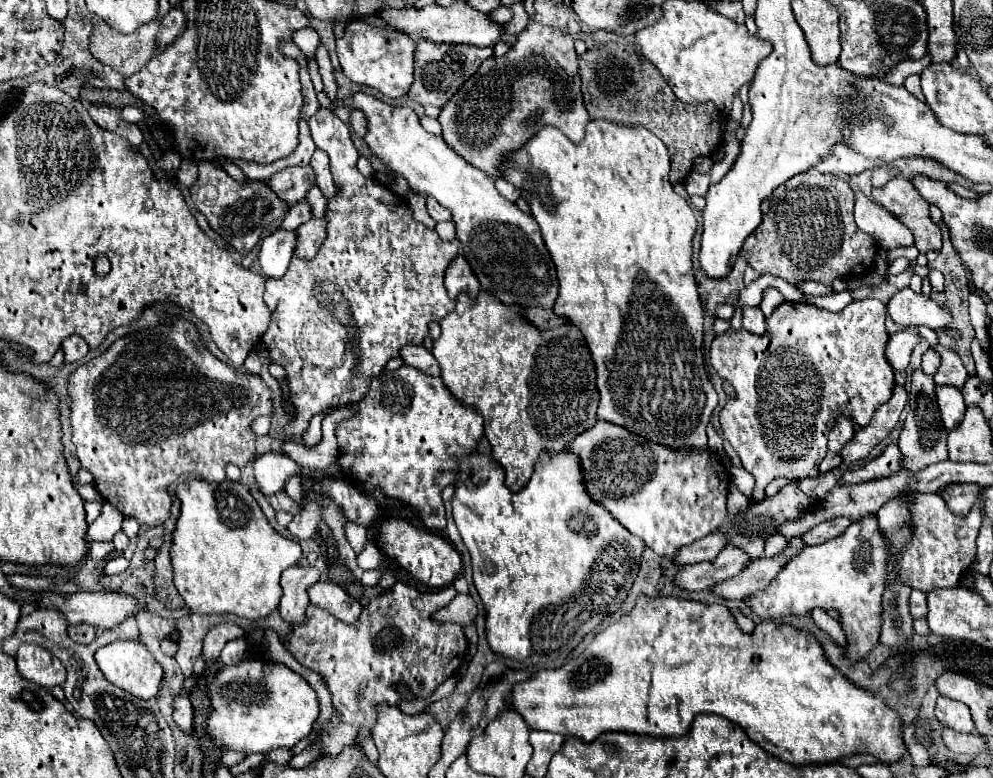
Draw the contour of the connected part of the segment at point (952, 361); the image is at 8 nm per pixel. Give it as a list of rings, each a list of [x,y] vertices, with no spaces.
[[[935,344],[933,350],[941,356],[937,376],[933,376],[935,384],[949,384],[955,388],[963,388],[967,378],[969,378],[969,372],[965,370],[965,366],[963,366],[961,358],[955,354],[955,350],[941,346],[941,344]]]

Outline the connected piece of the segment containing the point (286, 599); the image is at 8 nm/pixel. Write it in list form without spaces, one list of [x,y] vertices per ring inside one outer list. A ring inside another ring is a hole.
[[[301,564],[291,566],[281,574],[281,588],[283,596],[279,602],[281,616],[287,620],[289,626],[305,622],[305,610],[309,604],[307,590],[319,580],[319,570],[305,568]]]

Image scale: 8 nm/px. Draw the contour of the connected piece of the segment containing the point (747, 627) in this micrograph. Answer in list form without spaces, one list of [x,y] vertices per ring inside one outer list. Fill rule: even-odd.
[[[733,610],[733,616],[735,616],[739,628],[741,628],[745,634],[753,634],[753,630],[755,630],[755,622],[753,622],[751,618],[743,616],[739,610]]]

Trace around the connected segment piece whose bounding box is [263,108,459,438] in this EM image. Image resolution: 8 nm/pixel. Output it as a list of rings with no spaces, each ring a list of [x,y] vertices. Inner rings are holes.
[[[325,108],[317,110],[309,118],[309,128],[316,147],[329,154],[331,174],[339,188],[339,192],[327,200],[323,216],[327,220],[327,238],[313,260],[293,258],[283,278],[267,280],[263,296],[271,310],[271,324],[263,334],[263,342],[271,362],[285,368],[289,400],[295,406],[295,418],[285,426],[289,438],[303,434],[315,414],[357,404],[367,394],[371,380],[383,372],[387,360],[395,358],[405,344],[421,344],[429,334],[429,322],[441,320],[455,308],[455,300],[449,300],[443,278],[447,266],[459,254],[457,240],[443,242],[435,230],[425,228],[413,218],[409,206],[403,202],[405,198],[383,188],[377,178],[365,178],[359,172],[359,154],[351,140],[351,128],[343,124],[335,112]],[[295,340],[343,340],[343,358],[333,368],[305,362],[305,358],[297,354]]]

